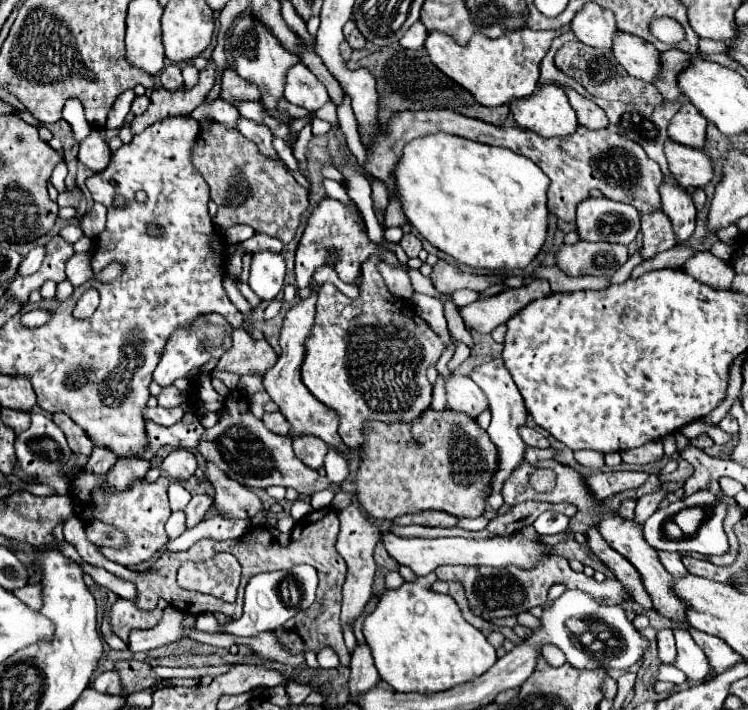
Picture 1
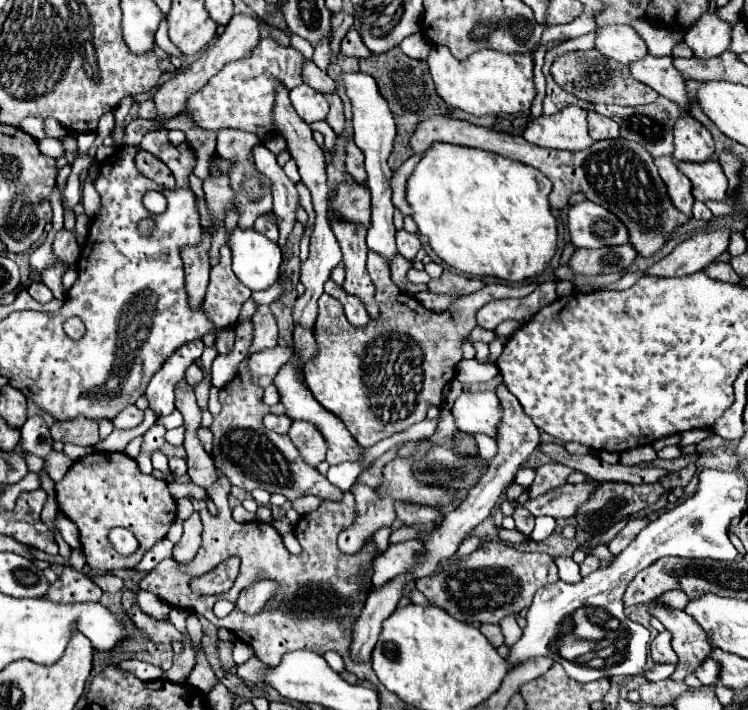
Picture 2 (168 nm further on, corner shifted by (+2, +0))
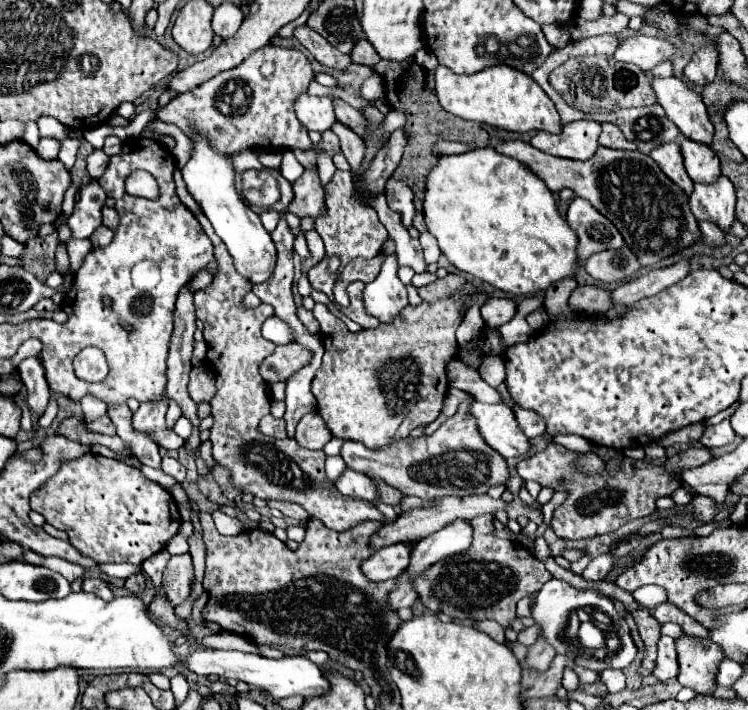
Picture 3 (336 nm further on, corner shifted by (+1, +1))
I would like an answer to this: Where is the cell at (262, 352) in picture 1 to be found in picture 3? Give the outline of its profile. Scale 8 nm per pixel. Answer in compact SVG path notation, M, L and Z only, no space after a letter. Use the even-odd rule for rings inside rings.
M285 344L277 346L273 354L269 354L261 362L261 376L265 382L285 382L287 376L295 374L303 364L311 360L311 352L299 344Z

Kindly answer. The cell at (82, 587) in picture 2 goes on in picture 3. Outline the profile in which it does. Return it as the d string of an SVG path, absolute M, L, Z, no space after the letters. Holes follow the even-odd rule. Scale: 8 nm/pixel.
M85 578L85 580L83 580L83 592L93 592L93 594L101 596L103 600L113 600L113 598L115 598L113 592L109 590L107 582L103 582L103 580L99 580L99 578Z

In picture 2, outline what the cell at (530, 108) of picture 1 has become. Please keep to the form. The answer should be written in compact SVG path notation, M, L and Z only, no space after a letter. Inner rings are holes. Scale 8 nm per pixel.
M570 105L556 115L538 117L528 123L524 139L546 149L562 149L574 153L588 149L594 141L588 137L586 115L588 113L584 109Z

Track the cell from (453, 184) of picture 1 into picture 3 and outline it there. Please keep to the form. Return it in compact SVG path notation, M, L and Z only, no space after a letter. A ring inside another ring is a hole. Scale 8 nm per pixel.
M491 146L455 156L439 156L425 178L423 216L427 232L435 236L441 252L455 268L489 282L503 292L533 294L537 290L547 290L559 278L575 276L577 236L559 216L551 190L547 190L543 180L527 166L495 152Z

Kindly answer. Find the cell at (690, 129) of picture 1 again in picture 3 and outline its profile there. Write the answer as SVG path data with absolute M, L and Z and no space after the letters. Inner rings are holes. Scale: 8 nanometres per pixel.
M681 138L681 154L685 160L687 174L693 182L715 182L721 176L719 158L709 148L709 144L695 142L691 138Z

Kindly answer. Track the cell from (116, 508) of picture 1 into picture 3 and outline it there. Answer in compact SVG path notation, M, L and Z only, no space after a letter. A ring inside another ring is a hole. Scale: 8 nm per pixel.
M85 454L63 464L63 468L31 496L31 508L43 514L51 526L65 530L69 542L97 564L141 564L163 550L181 526L177 502L165 488L147 480L141 470L101 454Z

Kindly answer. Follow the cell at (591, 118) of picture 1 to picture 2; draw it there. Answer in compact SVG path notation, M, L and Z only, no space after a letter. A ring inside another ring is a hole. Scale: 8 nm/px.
M588 113L588 133L594 141L602 141L602 139L616 139L618 135L618 125L612 119L606 119L598 113Z

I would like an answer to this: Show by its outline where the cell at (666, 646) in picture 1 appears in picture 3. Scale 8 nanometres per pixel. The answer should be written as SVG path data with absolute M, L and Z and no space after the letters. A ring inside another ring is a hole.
M661 636L657 642L657 658L655 658L653 676L659 680L669 680L669 678L675 678L677 672L679 672L679 666L677 666L675 640L671 636Z

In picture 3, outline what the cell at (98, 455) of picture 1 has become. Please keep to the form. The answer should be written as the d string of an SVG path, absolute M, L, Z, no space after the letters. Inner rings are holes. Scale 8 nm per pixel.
M87 396L81 406L83 406L83 414L87 420L95 420L95 418L101 418L103 414L107 414L107 406L103 406L101 400L95 400L91 396Z

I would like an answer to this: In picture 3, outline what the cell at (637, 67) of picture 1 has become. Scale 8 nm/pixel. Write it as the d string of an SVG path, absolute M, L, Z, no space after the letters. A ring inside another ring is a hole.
M651 76L651 86L657 94L657 102L665 108L667 118L681 130L683 136L711 144L713 122L709 120L707 106L697 92L693 92L677 76Z

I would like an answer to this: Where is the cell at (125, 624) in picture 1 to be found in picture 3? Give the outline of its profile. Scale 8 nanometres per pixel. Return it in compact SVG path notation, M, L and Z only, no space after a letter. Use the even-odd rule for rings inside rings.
M135 574L133 578L127 578L127 580L125 580L125 588L127 588L131 594L139 596L139 594L145 590L145 576L143 576L143 574Z

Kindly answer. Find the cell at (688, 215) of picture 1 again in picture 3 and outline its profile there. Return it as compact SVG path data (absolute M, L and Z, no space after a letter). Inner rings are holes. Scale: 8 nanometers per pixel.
M671 142L667 146L655 148L655 152L651 152L651 158L659 164L659 168L665 172L665 176L669 180L673 180L685 194L693 192L693 180L685 172L679 142Z

